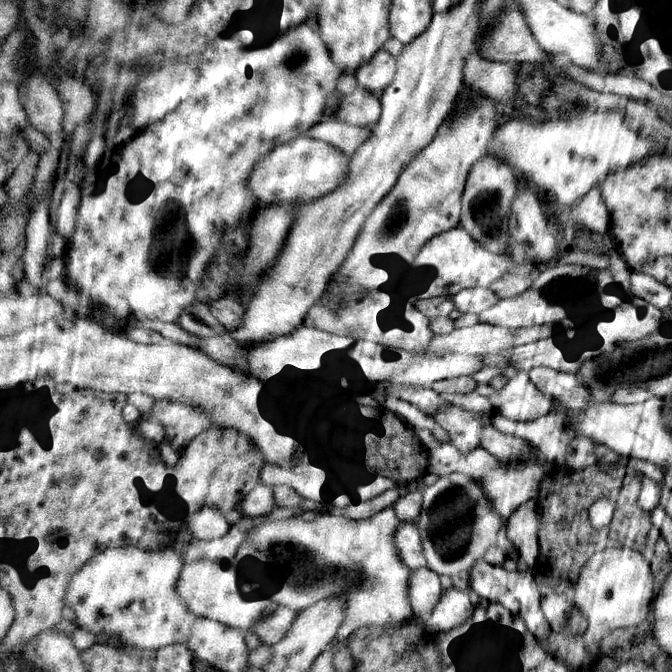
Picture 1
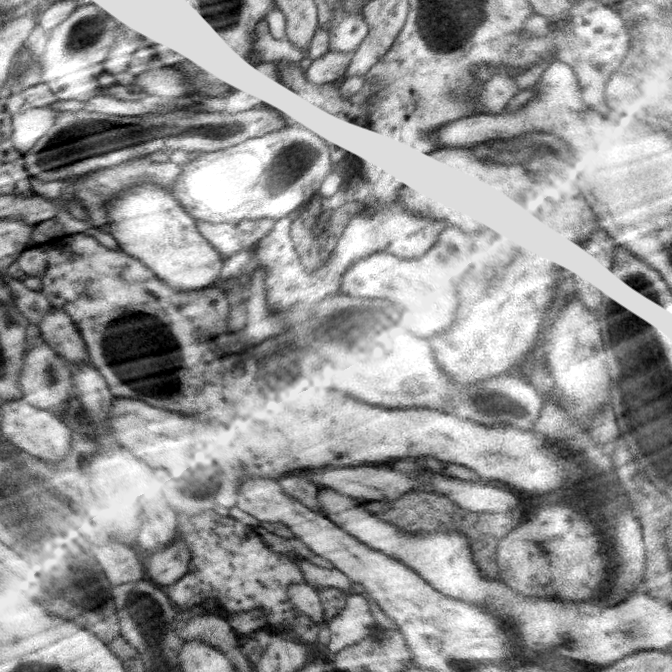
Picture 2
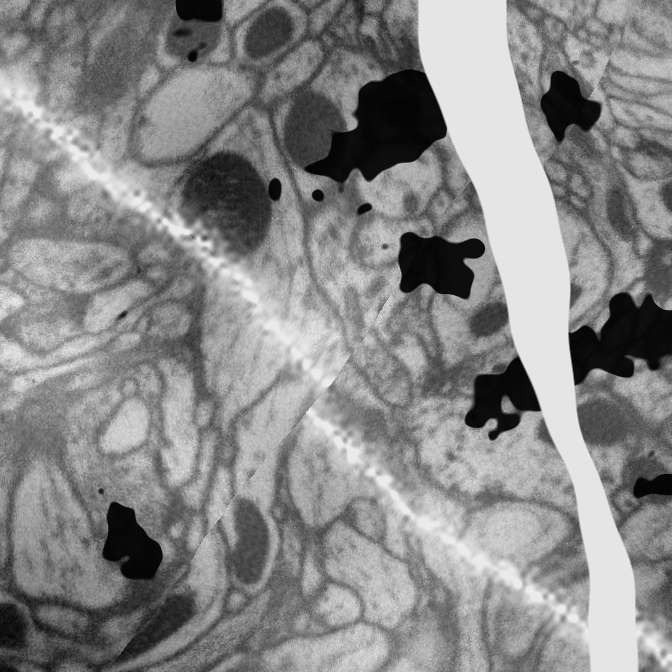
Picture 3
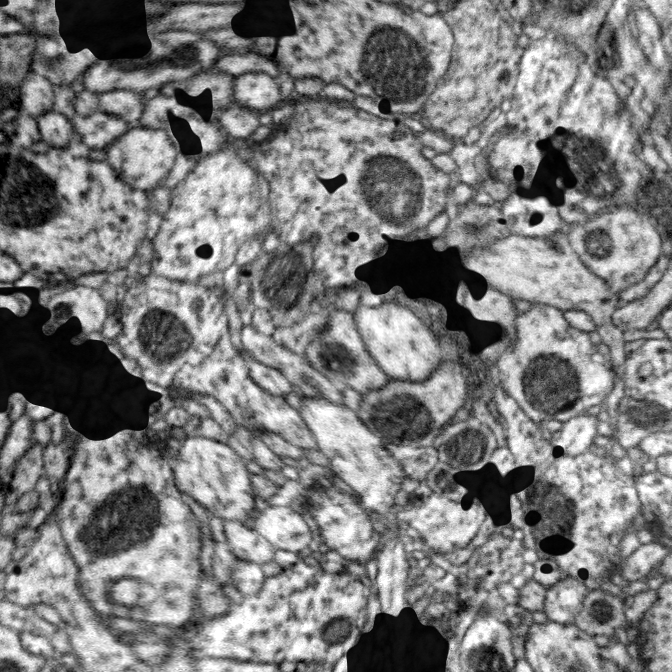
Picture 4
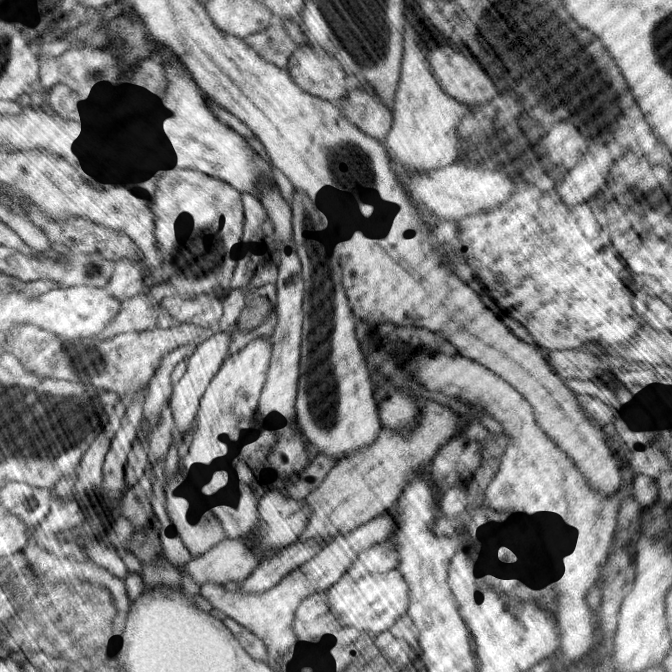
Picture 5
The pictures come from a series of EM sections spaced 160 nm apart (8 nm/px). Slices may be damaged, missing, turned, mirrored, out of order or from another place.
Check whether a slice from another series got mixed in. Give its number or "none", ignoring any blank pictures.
4

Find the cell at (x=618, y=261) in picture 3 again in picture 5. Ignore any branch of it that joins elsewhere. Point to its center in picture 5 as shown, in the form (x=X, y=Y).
(x=91, y=73)

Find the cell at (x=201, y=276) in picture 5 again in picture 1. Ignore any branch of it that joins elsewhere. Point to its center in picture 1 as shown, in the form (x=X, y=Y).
(x=490, y=190)

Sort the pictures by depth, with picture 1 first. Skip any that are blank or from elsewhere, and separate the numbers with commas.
1, 5, 2, 3

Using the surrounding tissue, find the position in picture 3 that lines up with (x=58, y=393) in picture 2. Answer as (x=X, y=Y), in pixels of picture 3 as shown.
(x=264, y=40)

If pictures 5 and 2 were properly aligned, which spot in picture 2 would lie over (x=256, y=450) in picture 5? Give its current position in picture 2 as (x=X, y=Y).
(x=431, y=249)

